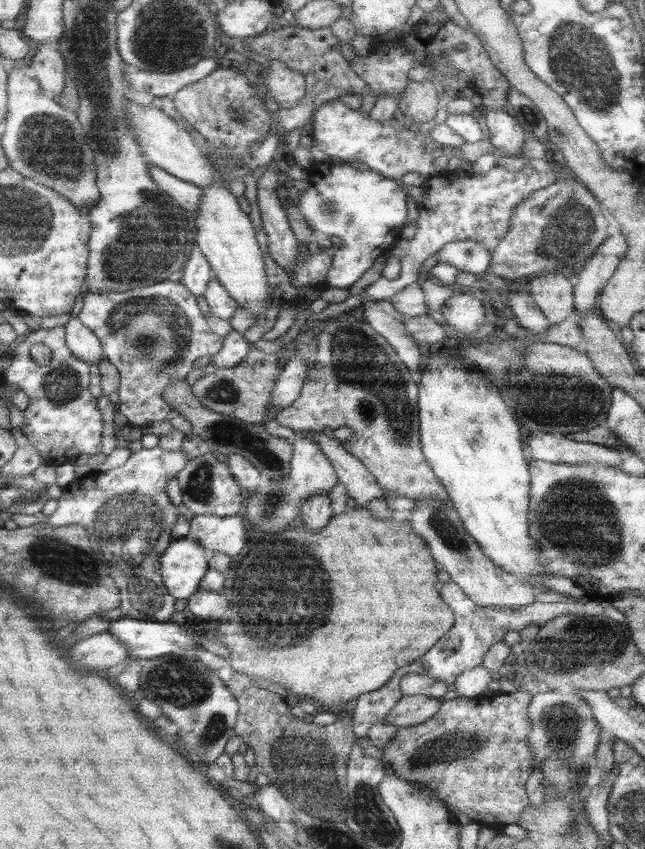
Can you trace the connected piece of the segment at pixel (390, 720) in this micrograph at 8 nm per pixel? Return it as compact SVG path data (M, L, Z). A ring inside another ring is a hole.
M403 695L384 716L384 722L398 728L416 726L432 718L440 705L440 699L427 695Z

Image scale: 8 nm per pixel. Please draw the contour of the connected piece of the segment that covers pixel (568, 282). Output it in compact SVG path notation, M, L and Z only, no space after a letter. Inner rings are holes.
M557 271L533 276L526 288L544 317L555 325L575 312L573 286L574 279L566 278Z

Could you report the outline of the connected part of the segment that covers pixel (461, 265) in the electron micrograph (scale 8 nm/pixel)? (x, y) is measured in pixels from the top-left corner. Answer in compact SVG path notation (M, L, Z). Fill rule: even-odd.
M472 239L448 242L436 255L438 262L446 262L458 271L474 275L484 273L491 260L486 245Z

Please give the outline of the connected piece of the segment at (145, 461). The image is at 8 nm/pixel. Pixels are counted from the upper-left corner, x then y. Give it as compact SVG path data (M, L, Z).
M158 445L154 448L144 448L131 453L121 467L104 472L98 471L85 479L75 478L58 498L58 507L53 514L48 516L42 512L28 515L12 514L11 519L20 528L38 523L48 523L56 528L71 524L83 526L88 532L92 549L98 551L106 560L110 576L119 588L121 600L118 607L124 612L124 616L146 622L173 621L170 620L172 614L177 614L174 609L175 598L168 593L162 582L160 558L173 541L171 530L178 519L180 507L170 502L166 486L170 480L176 478L189 460L182 446L176 452L166 452Z

